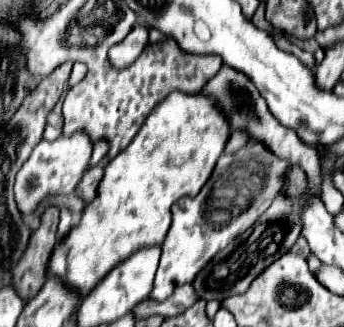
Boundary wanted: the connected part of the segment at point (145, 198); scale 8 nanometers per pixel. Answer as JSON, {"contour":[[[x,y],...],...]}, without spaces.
{"contour":[[[171,92],[163,102],[159,102],[159,106],[155,106],[155,110],[143,122],[131,146],[127,146],[127,150],[123,150],[105,166],[105,174],[99,182],[95,202],[91,202],[91,206],[83,210],[79,224],[63,238],[61,244],[55,246],[49,270],[55,276],[65,278],[65,282],[81,294],[87,294],[93,286],[97,286],[99,280],[103,280],[103,276],[113,266],[123,262],[123,258],[129,258],[139,248],[161,244],[171,226],[171,206],[183,196],[193,198],[201,192],[219,156],[223,154],[229,134],[231,124],[227,122],[219,106],[215,106],[215,100],[211,100],[211,96]]]}

